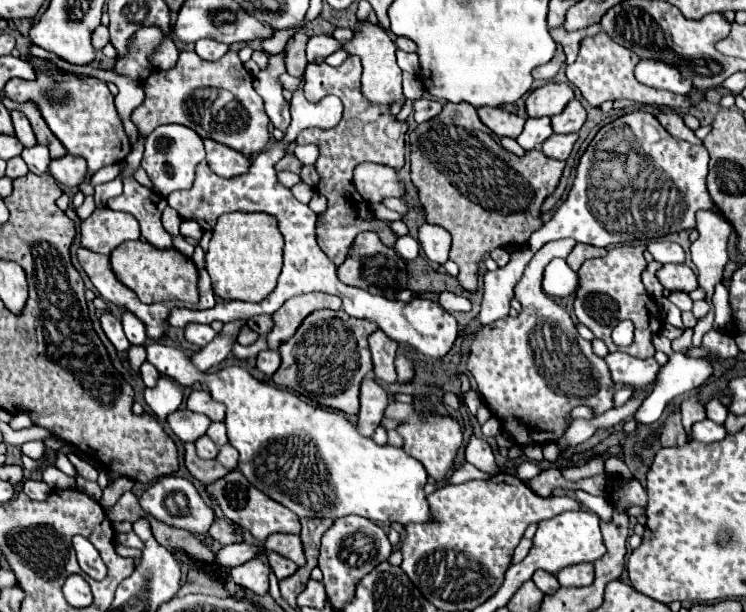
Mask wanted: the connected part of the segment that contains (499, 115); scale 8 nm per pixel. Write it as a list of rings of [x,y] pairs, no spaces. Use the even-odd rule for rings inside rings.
[[[480,108],[478,110],[480,120],[496,134],[496,136],[508,136],[508,138],[518,138],[522,128],[524,128],[524,118],[510,114],[502,108]]]

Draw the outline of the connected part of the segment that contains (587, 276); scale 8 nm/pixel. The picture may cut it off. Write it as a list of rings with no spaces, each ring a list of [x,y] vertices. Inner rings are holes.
[[[616,246],[608,250],[604,258],[586,260],[578,270],[580,286],[574,298],[574,314],[578,322],[590,328],[596,338],[604,340],[610,352],[624,350],[636,358],[650,358],[656,354],[652,346],[652,336],[660,330],[660,324],[662,324],[660,308],[646,294],[644,284],[640,280],[640,274],[646,268],[646,260],[642,256],[644,250],[646,246]],[[622,320],[632,320],[634,324],[634,342],[626,348],[618,348],[616,344],[612,344],[612,330]]]

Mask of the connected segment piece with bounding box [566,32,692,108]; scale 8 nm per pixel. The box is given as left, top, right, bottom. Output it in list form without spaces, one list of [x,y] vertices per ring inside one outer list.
[[[600,32],[596,36],[588,36],[580,42],[580,54],[574,64],[566,66],[566,76],[568,76],[570,84],[582,92],[582,96],[586,98],[586,102],[592,108],[600,108],[606,100],[620,100],[620,98],[628,98],[638,104],[650,104],[650,106],[654,106],[654,104],[668,106],[668,108],[690,108],[692,106],[688,96],[680,96],[680,94],[666,92],[666,90],[656,90],[656,88],[640,84],[634,78],[636,62],[638,62],[638,56],[632,50],[614,42],[606,32]]]

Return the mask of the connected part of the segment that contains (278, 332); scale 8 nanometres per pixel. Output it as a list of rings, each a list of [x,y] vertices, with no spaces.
[[[312,292],[312,294],[300,294],[294,296],[290,300],[286,300],[278,312],[274,312],[274,330],[266,336],[268,338],[268,346],[276,348],[286,342],[288,338],[294,336],[294,332],[298,330],[298,326],[302,324],[302,320],[322,308],[330,308],[330,310],[340,310],[342,302],[336,296],[330,294],[320,294],[320,292]]]

